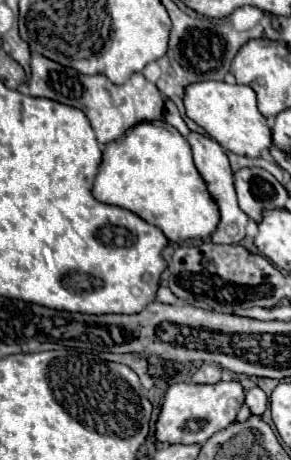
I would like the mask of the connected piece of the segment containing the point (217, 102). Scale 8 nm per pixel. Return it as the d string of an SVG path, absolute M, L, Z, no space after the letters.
M215 80L195 82L185 86L183 104L187 116L197 126L201 126L213 140L217 140L223 150L257 158L263 150L271 146L271 130L267 128L263 114L257 110L255 92L249 86L215 82Z

